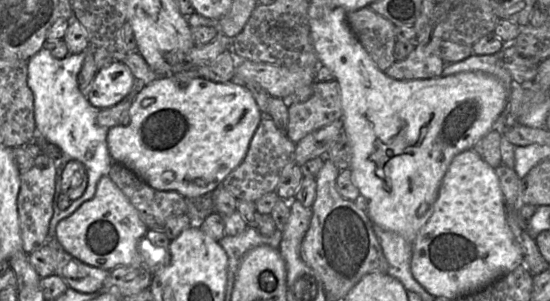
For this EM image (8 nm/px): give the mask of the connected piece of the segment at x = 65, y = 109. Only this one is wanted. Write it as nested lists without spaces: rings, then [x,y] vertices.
[[[43,47],[28,60],[28,86],[34,96],[36,129],[48,142],[58,146],[71,160],[83,163],[87,173],[87,186],[82,196],[62,211],[59,211],[55,205],[46,244],[56,239],[55,229],[58,223],[72,215],[83,203],[94,196],[99,180],[108,175],[113,162],[107,145],[109,129],[99,126],[96,121],[101,110],[94,107],[78,87],[78,73],[86,53],[87,49],[81,53],[71,53],[63,59],[57,59]]]

